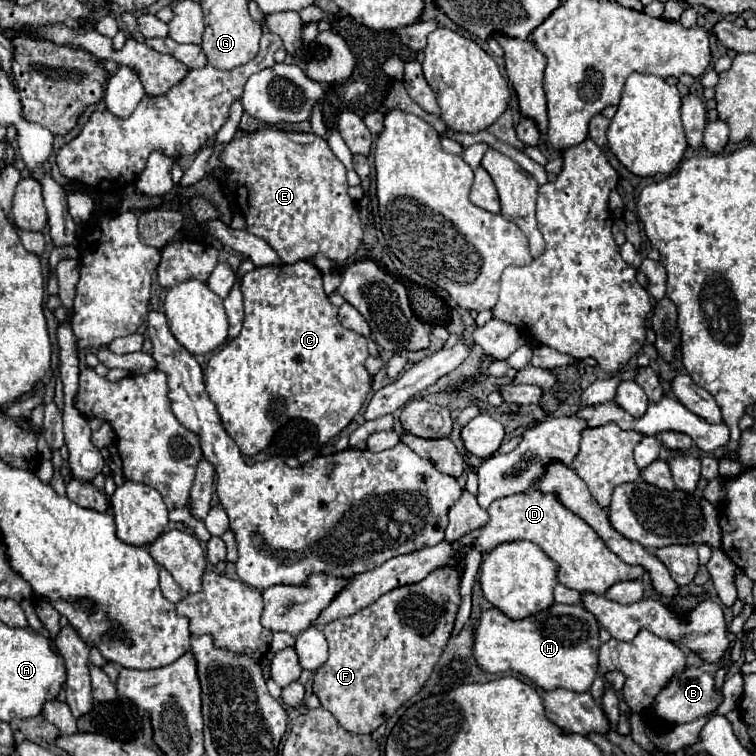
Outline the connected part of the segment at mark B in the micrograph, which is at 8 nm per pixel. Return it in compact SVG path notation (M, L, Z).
M686 668L680 676L674 676L670 684L656 696L656 716L670 724L684 724L698 720L700 716L712 714L722 702L722 690L714 688L712 674L700 670L700 668Z

